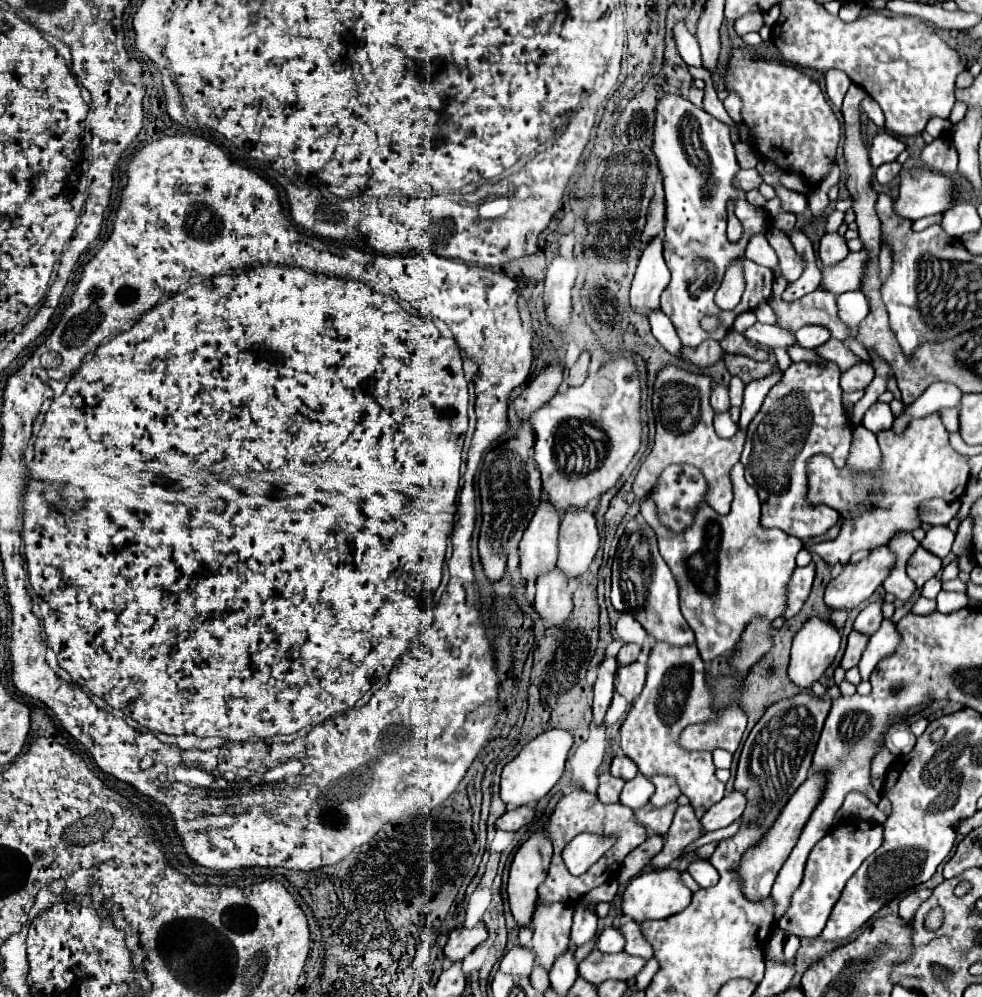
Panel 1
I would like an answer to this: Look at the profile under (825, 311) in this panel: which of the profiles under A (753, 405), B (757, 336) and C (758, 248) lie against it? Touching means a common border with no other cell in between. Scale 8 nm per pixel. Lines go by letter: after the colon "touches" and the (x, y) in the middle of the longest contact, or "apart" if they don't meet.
A: apart
B: touches (784, 329)
C: apart

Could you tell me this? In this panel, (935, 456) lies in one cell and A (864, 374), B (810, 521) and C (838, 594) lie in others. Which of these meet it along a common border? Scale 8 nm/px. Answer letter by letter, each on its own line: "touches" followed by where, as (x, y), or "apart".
A: apart
B: touches (807, 483)
C: touches (877, 547)

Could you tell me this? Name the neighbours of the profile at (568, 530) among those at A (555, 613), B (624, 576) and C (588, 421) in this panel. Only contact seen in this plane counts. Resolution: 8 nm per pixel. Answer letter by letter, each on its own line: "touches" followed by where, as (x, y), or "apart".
A: touches (563, 574)
B: apart
C: touches (574, 509)

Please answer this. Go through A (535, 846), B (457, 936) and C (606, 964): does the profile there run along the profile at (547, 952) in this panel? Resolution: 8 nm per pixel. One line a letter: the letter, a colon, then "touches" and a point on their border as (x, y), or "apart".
A: touches (533, 911)
B: apart
C: apart

